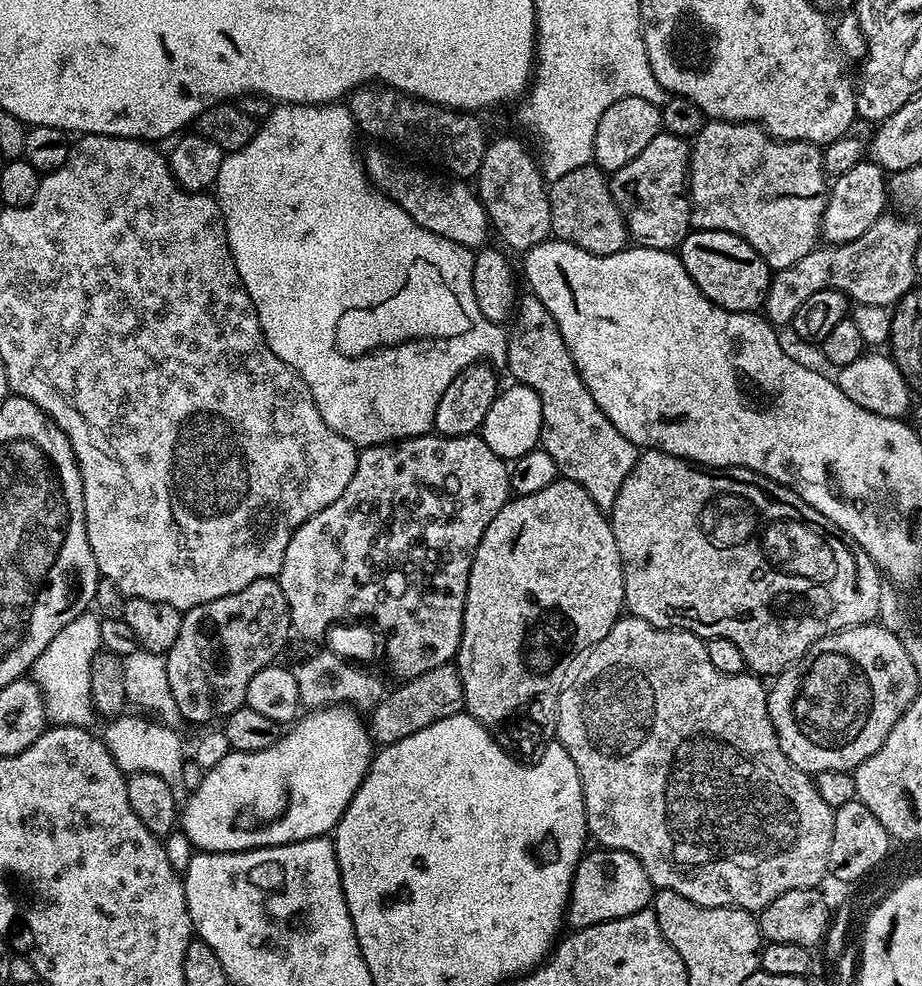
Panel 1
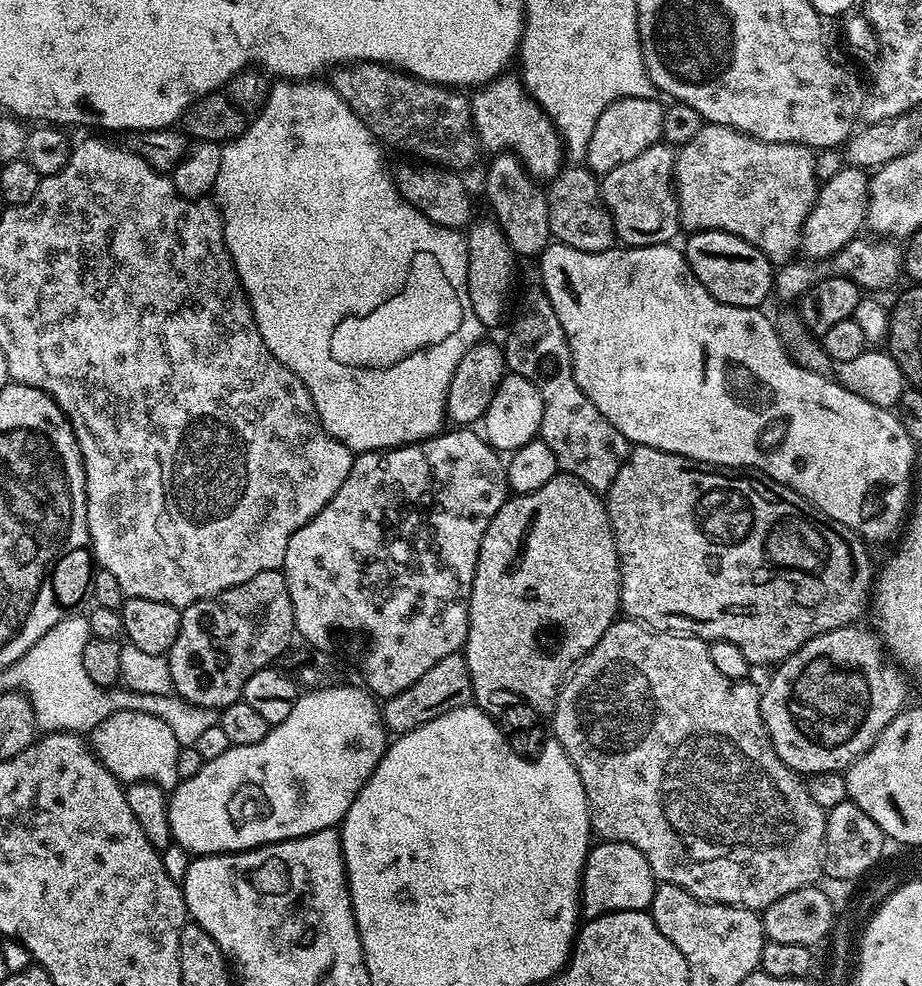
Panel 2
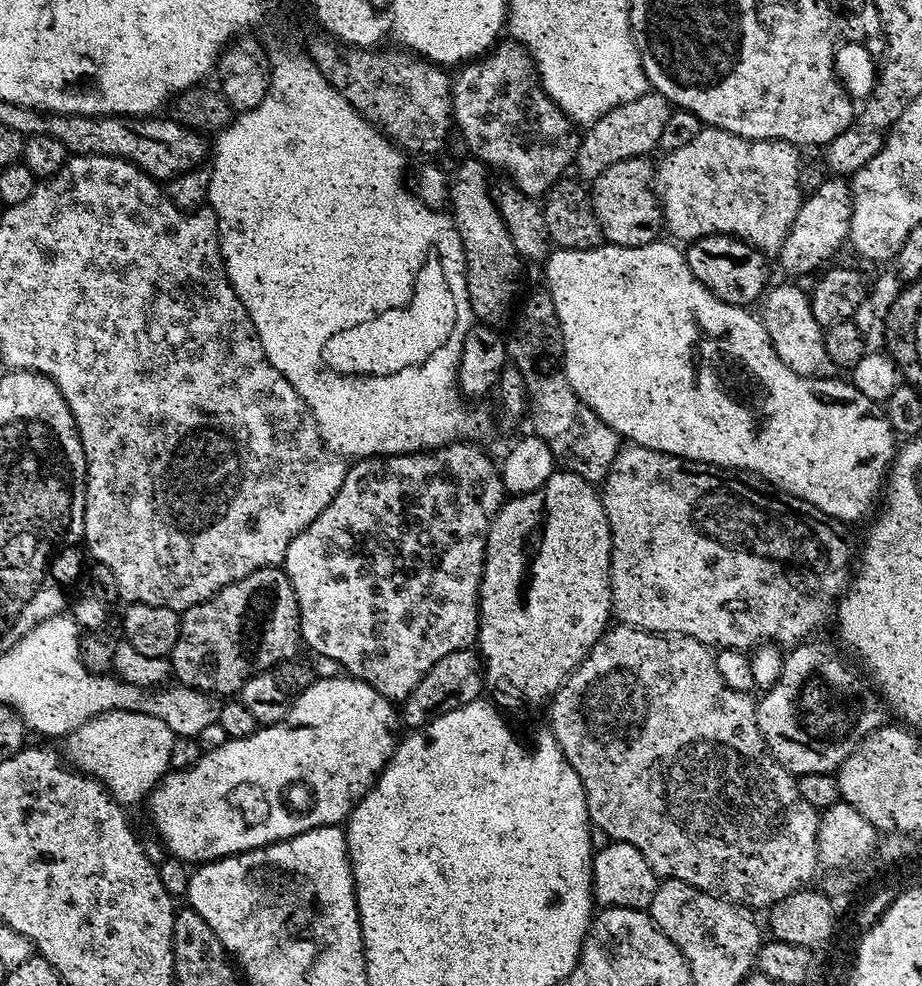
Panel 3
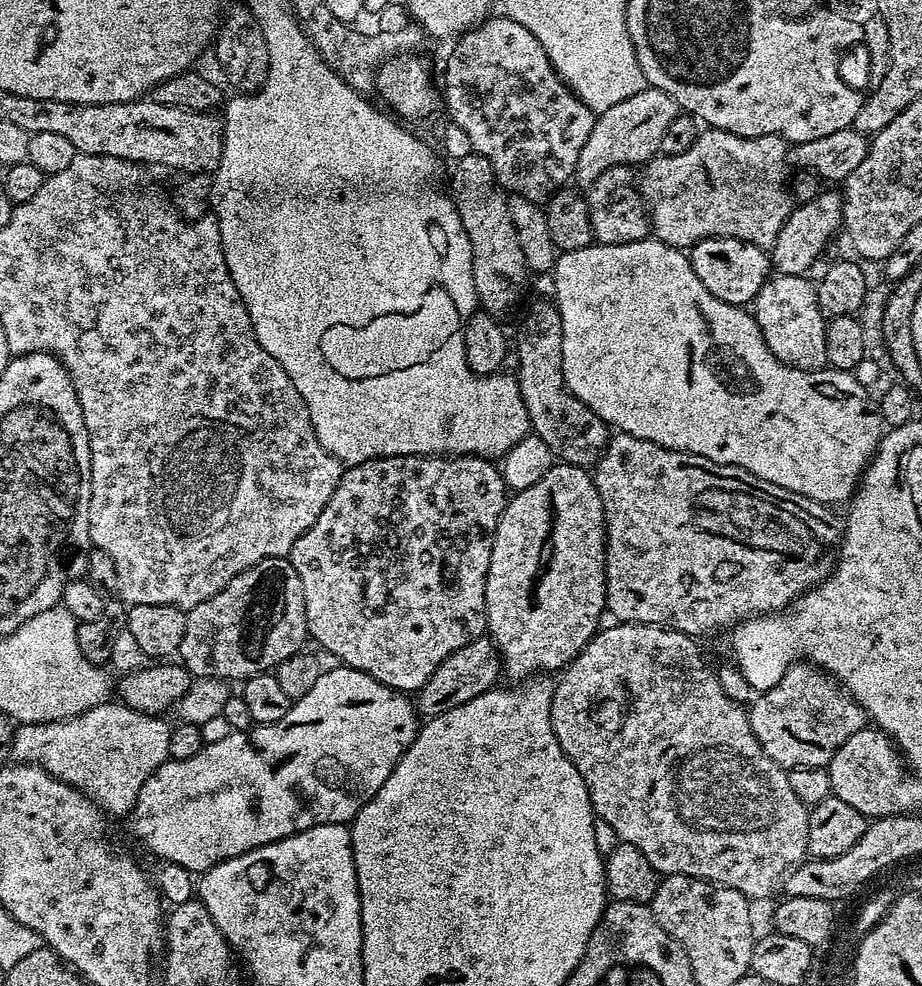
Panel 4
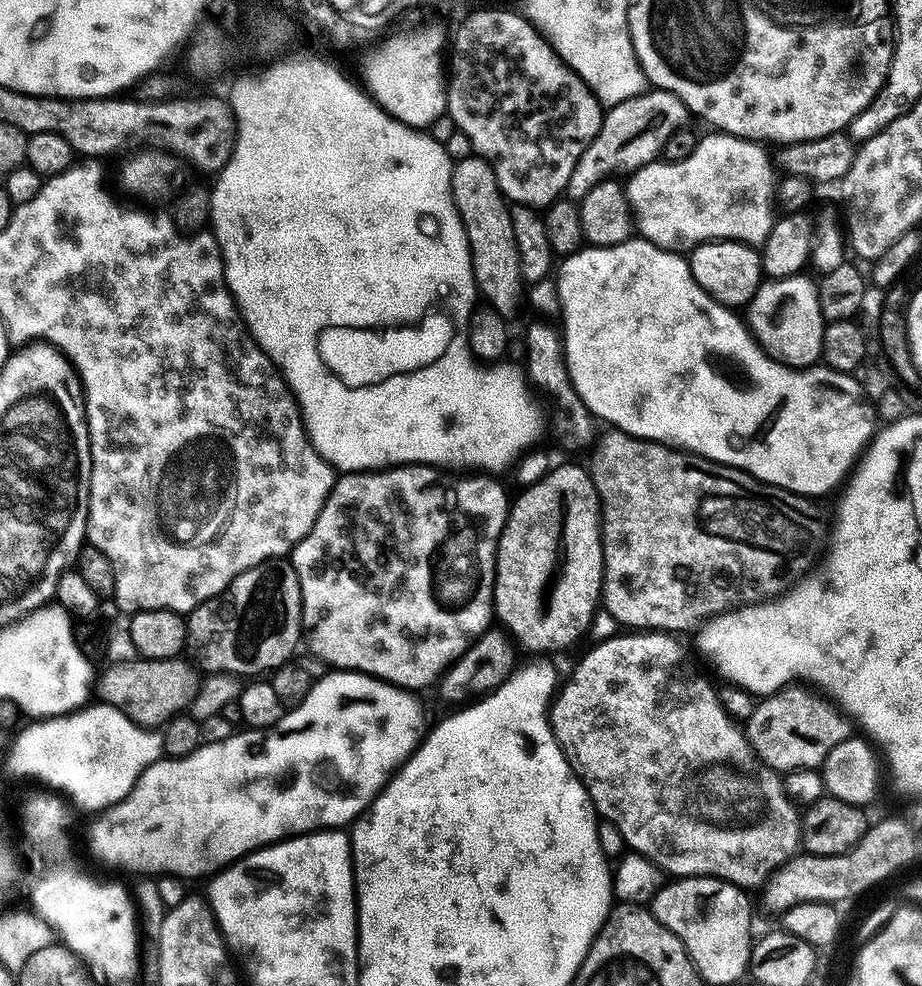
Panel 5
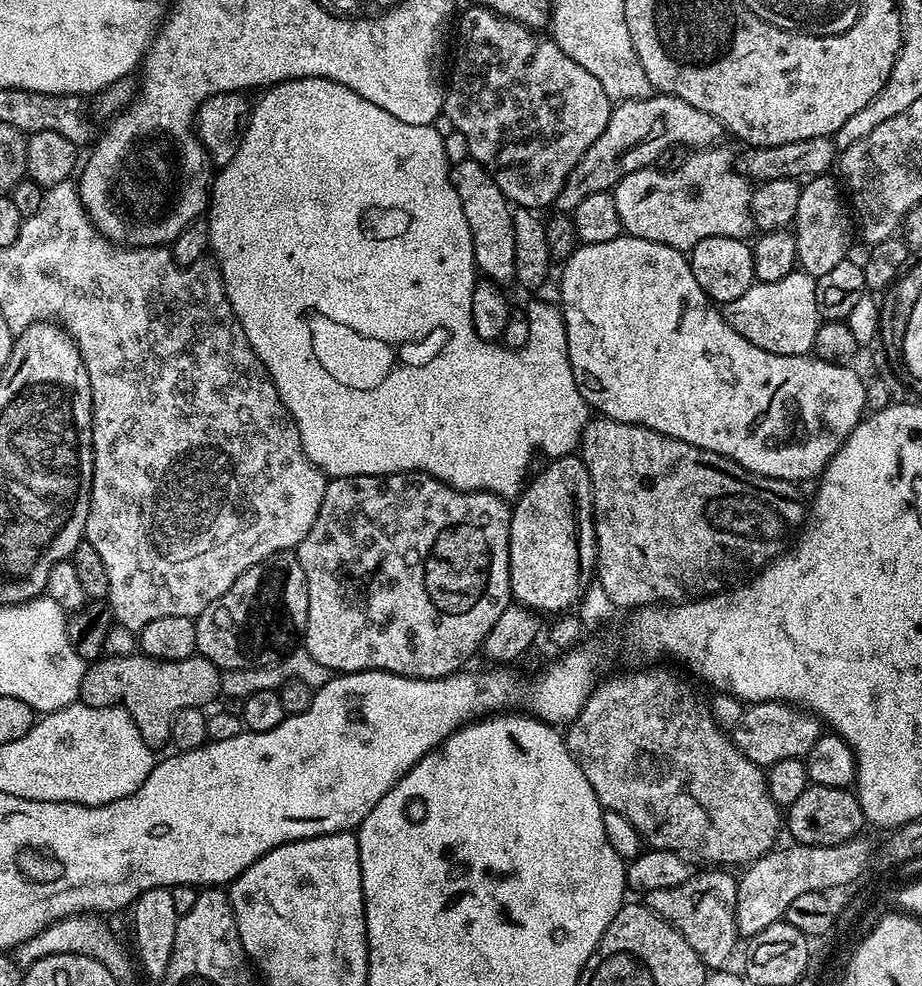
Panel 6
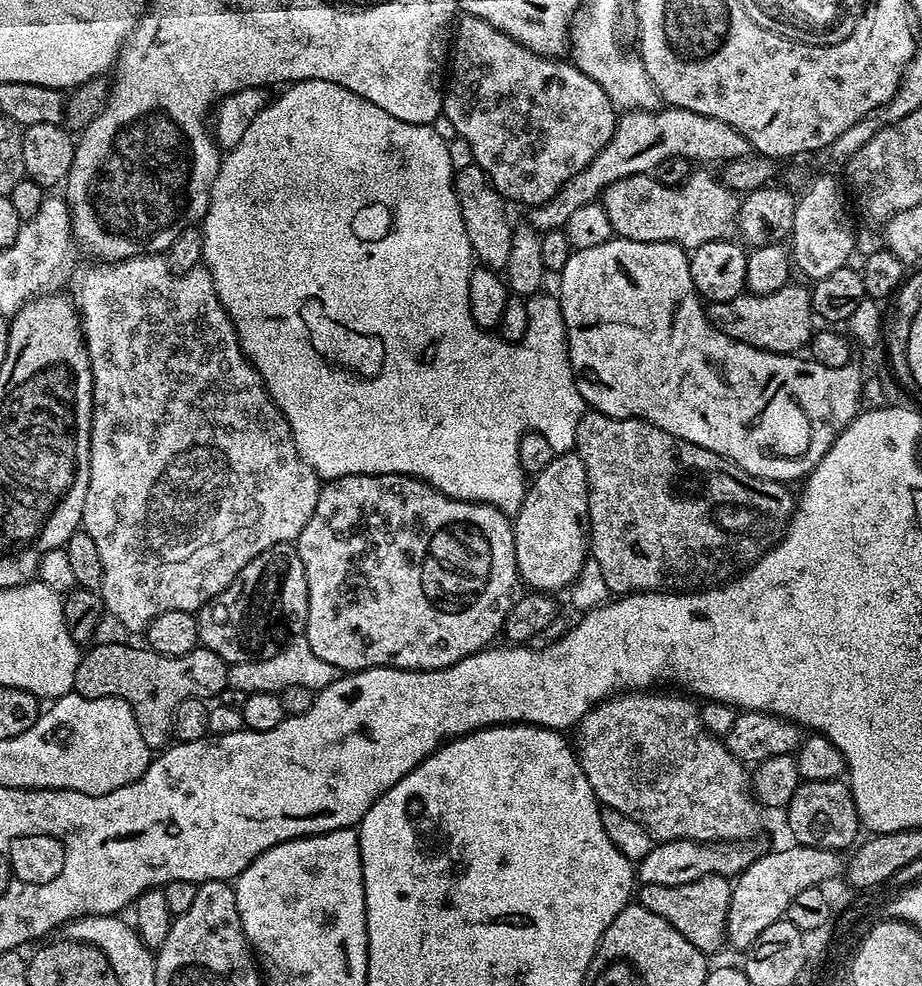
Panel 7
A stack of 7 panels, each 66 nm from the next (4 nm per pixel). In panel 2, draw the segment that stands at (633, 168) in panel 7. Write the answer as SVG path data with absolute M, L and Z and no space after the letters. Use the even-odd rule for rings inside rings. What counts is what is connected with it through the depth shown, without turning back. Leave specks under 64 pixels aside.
M622 98L606 106L594 126L594 134L590 134L587 167L596 174L609 172L622 162L630 162L630 158L638 158L642 150L657 143L661 139L660 131L665 110L665 105L659 104L658 101L656 98Z

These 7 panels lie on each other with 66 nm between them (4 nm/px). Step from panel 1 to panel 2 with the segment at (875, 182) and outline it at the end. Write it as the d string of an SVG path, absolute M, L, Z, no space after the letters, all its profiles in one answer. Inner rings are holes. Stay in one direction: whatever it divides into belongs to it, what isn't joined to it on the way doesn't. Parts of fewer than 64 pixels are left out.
M846 166L838 170L834 178L823 181L819 185L816 201L812 204L800 235L799 251L809 261L827 261L835 252L842 250L842 246L846 246L861 235L868 218L869 179L869 173L865 169Z

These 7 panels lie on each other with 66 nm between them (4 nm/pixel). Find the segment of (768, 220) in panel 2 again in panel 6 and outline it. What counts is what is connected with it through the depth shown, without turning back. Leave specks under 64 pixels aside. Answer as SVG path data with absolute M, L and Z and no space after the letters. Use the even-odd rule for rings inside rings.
M724 146L693 151L687 162L675 170L661 170L659 167L649 166L634 174L626 174L617 182L616 187L611 189L614 206L618 210L620 227L627 235L665 244L682 253L687 253L694 246L698 246L702 238L715 236L725 236L735 240L748 238L748 235L754 232L753 191L753 185L748 177L740 171L734 156L731 156Z

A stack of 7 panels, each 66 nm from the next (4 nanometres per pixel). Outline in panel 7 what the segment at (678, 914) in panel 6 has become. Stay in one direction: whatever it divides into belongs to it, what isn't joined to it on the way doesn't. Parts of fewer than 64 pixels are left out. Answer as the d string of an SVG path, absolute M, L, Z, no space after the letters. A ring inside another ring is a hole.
M699 876L694 882L682 886L643 885L638 902L646 910L658 914L674 930L678 930L693 946L705 954L713 954L726 944L726 918L730 910L732 884L726 876Z

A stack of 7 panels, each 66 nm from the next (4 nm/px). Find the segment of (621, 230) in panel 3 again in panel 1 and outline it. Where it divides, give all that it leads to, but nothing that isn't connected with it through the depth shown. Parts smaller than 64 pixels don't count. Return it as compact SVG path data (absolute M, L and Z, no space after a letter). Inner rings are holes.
M660 131L643 148L634 162L626 162L617 172L611 173L613 200L625 218L629 237L645 248L675 249L689 234L692 223L692 206L688 194L690 144L685 137Z

